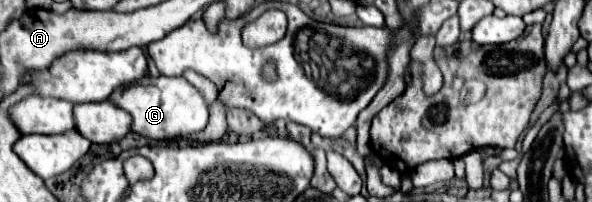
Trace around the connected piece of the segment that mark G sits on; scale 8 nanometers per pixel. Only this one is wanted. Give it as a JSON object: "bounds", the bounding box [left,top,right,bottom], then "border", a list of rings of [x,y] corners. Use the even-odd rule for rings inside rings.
{"bounds":[110,76,208,140],"border":[[[148,76],[132,86],[120,88],[116,94],[112,94],[110,100],[122,110],[130,112],[132,132],[152,140],[174,140],[178,136],[196,134],[208,124],[208,102],[204,102],[204,96],[184,78]]]}

